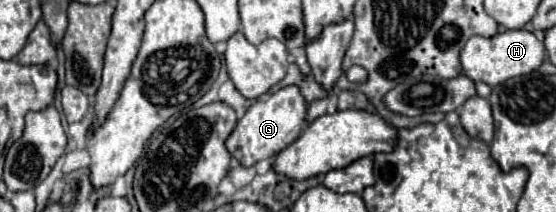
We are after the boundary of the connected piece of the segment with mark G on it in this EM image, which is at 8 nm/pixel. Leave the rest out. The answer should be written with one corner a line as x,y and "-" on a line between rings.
295,85
269,93
257,99
247,109
245,117
237,121
235,129
225,141
225,147
243,167
253,167
257,161
283,151
287,145
291,145
299,137
299,133
305,127
305,111
307,111
307,103

